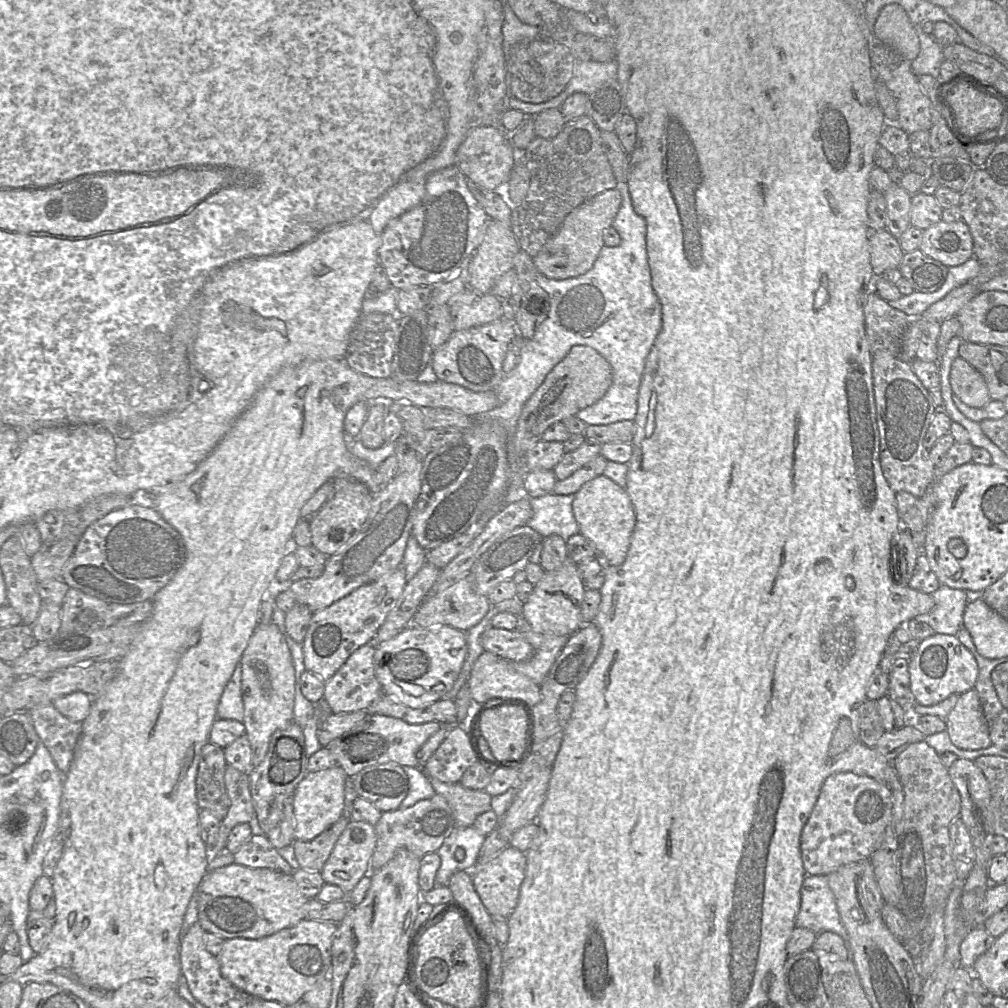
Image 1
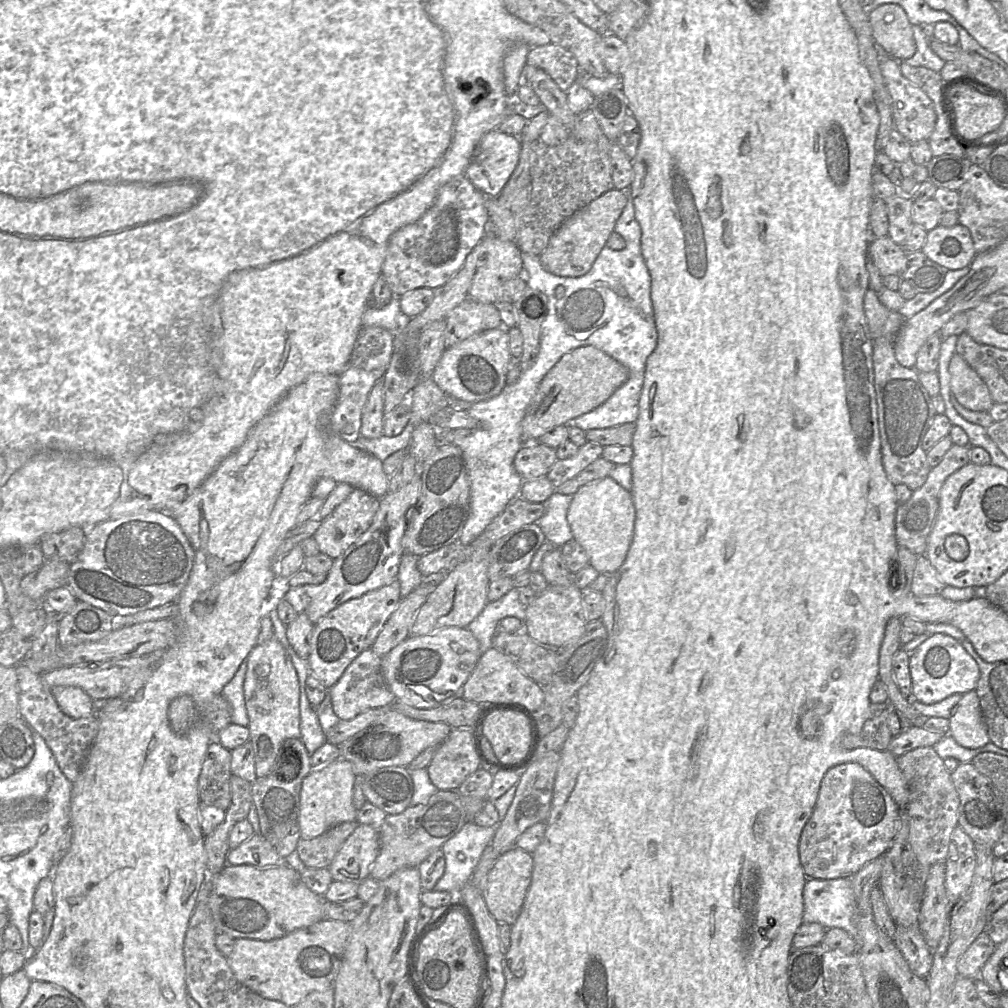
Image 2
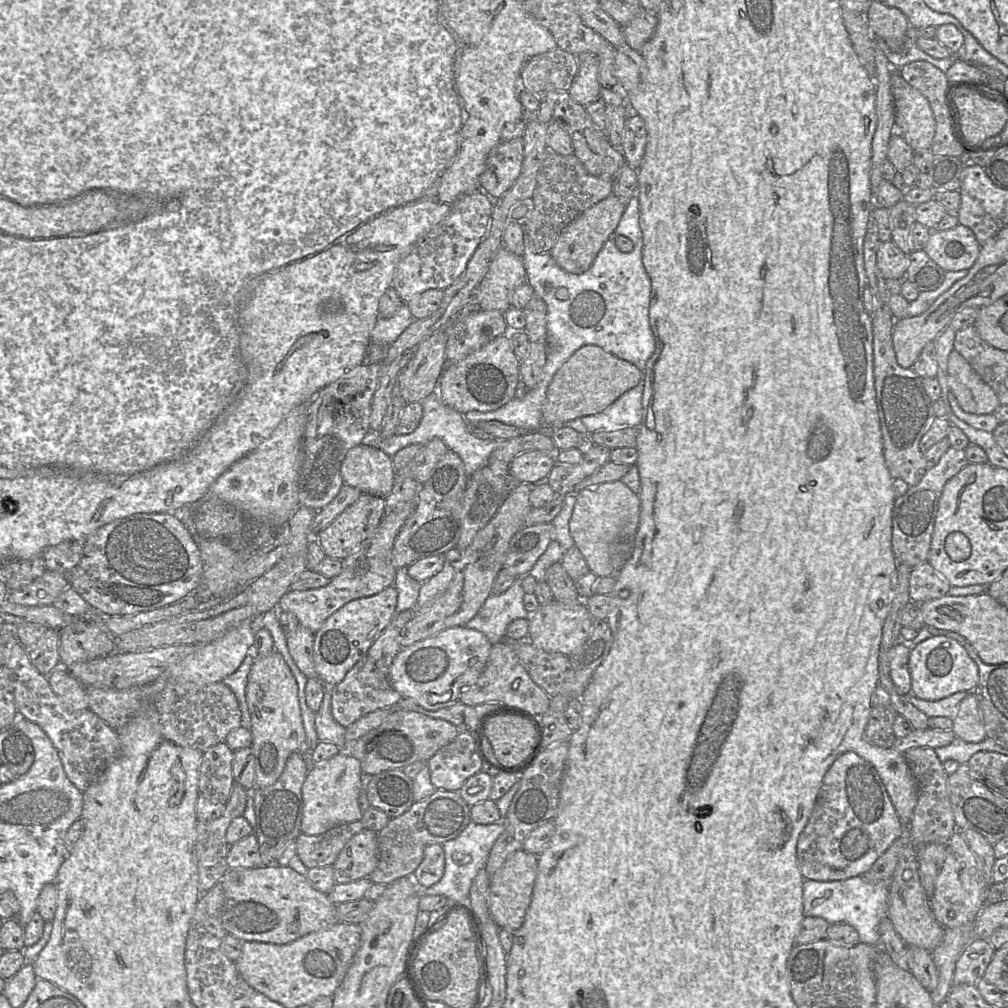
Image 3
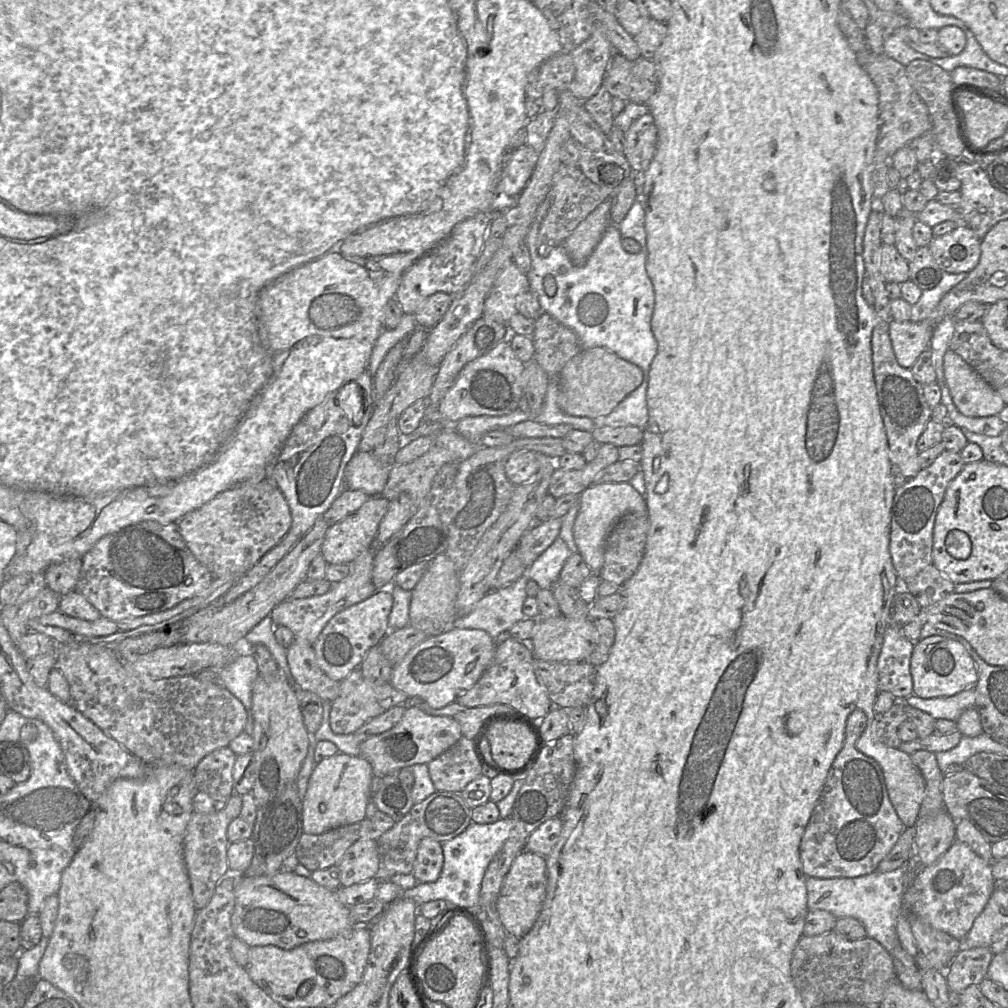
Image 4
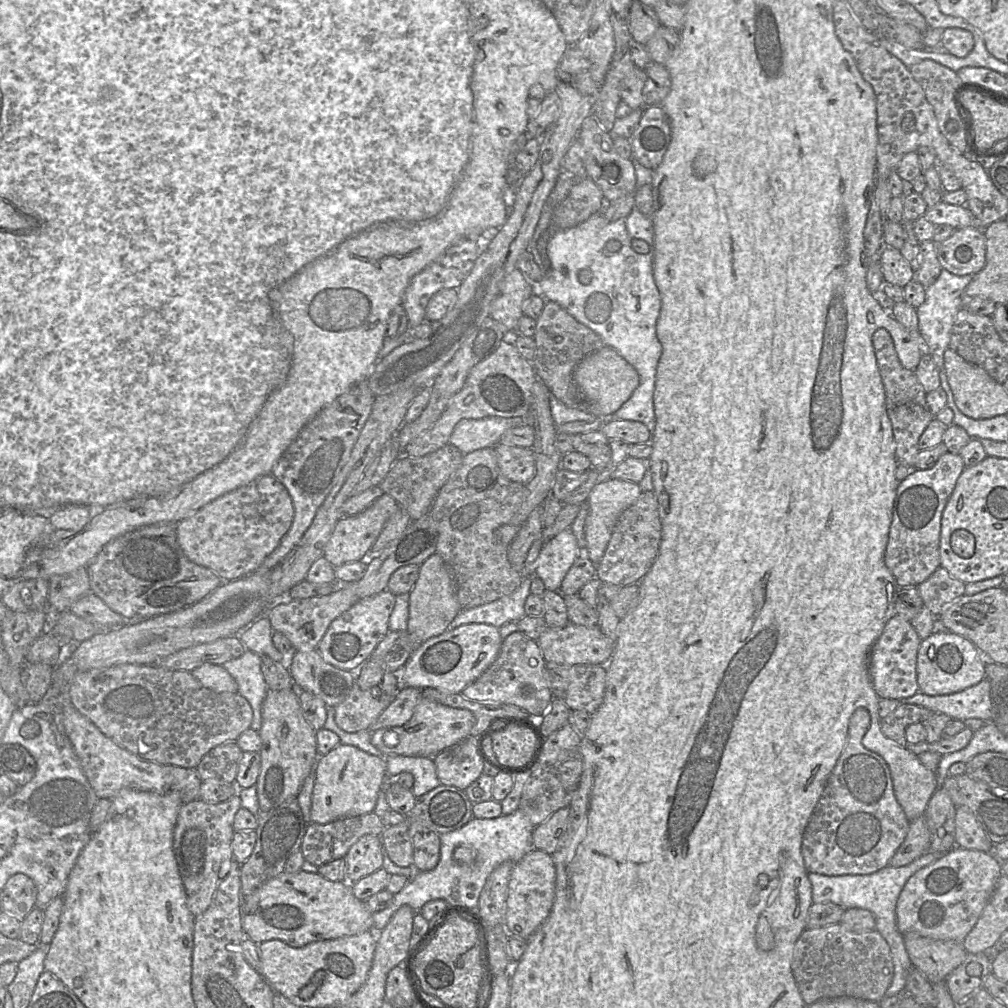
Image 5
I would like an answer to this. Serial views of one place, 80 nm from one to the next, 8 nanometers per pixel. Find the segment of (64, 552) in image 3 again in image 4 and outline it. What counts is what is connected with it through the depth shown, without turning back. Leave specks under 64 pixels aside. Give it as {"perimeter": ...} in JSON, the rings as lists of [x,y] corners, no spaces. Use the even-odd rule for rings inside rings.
{"perimeter":[[[82,558],[68,559],[53,564],[45,571],[46,586],[63,596],[76,590],[82,567]]]}

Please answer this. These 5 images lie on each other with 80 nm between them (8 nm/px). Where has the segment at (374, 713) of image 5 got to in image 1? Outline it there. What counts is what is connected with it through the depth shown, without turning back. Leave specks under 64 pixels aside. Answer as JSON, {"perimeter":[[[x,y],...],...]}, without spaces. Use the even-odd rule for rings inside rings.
{"perimeter":[[[373,640],[357,649],[333,677],[325,683],[324,700],[330,712],[342,714],[366,710],[375,700],[385,695],[375,674],[374,654],[376,646]]]}

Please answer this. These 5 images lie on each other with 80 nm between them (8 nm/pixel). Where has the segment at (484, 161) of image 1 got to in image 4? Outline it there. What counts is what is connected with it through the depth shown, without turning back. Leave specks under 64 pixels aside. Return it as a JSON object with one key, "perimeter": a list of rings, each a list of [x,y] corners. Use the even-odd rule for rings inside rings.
{"perimeter":[[[524,144],[510,150],[495,184],[495,193],[518,196],[527,184],[538,159],[538,153]]]}

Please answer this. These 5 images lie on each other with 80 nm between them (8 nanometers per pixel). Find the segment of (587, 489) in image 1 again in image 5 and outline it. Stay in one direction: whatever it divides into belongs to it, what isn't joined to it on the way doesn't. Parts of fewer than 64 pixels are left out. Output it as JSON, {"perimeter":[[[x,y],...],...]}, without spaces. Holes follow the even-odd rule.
{"perimeter":[[[607,479],[589,495],[585,519],[586,556],[594,565],[601,561],[620,515],[633,505],[642,491],[638,484]]]}

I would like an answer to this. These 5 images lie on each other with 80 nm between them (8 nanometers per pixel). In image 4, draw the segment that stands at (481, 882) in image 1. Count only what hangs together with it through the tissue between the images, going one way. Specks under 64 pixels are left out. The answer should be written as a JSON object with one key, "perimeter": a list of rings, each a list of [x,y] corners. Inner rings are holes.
{"perimeter":[[[523,850],[513,861],[496,900],[496,910],[507,934],[523,938],[536,923],[547,893],[546,856]]]}

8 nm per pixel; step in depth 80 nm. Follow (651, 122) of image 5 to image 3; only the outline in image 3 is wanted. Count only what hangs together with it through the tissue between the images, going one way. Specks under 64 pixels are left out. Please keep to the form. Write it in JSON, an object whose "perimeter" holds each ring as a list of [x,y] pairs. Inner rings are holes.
{"perimeter":[[[638,114],[630,115],[624,127],[624,139],[621,146],[626,162],[638,169],[642,163],[647,144],[645,121]]]}

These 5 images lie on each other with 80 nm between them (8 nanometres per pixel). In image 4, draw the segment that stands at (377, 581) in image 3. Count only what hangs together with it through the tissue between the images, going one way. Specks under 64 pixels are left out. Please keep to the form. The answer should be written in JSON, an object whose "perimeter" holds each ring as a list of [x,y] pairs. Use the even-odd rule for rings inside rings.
{"perimeter":[[[372,546],[360,553],[349,563],[348,575],[340,582],[332,583],[327,593],[301,599],[283,600],[270,613],[274,626],[285,626],[294,633],[295,638],[303,638],[313,645],[332,617],[375,594],[377,590],[373,583],[372,571],[378,549],[379,546]]]}

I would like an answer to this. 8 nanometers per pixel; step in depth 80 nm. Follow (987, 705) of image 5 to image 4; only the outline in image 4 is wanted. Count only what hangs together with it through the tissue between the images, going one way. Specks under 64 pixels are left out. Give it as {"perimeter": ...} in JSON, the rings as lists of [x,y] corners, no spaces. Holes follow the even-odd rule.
{"perimeter":[[[968,688],[949,697],[920,698],[910,695],[903,700],[913,708],[930,714],[935,720],[957,721],[961,714],[970,707],[975,707],[975,688]]]}

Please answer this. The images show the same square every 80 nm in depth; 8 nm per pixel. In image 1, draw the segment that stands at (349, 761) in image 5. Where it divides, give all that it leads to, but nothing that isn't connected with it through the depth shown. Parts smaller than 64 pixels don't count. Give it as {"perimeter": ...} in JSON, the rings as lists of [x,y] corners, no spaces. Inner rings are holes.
{"perimeter":[[[339,765],[307,773],[306,777],[298,784],[293,796],[295,840],[310,841],[344,816],[345,784],[348,778]]]}

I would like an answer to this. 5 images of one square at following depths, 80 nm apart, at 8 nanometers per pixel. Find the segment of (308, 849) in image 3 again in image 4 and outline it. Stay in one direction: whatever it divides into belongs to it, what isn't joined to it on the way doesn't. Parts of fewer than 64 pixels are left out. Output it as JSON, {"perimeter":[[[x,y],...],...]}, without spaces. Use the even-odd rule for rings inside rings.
{"perimeter":[[[369,818],[339,826],[319,835],[303,833],[295,854],[300,864],[309,871],[338,866],[346,850],[360,838],[377,838]]]}

